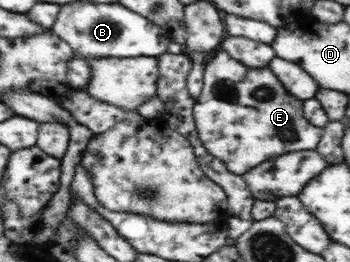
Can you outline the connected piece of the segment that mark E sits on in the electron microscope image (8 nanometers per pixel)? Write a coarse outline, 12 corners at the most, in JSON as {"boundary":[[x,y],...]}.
{"boundary":[[221,50],[193,106],[231,173],[314,150],[323,128],[268,68]]}

